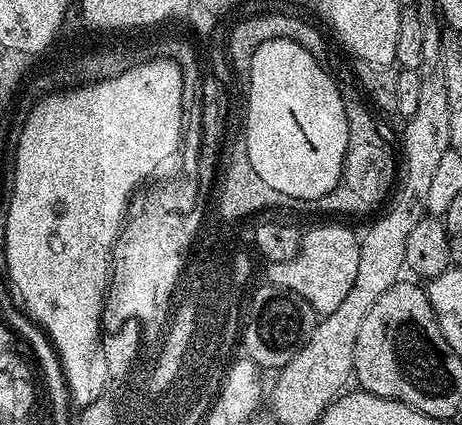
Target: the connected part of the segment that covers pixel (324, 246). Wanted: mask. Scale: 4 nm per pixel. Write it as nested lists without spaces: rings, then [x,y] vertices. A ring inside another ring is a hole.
[[[321,225],[301,238],[297,254],[289,261],[270,264],[268,280],[280,289],[289,289],[295,295],[307,299],[318,315],[335,311],[355,283],[355,271],[359,271],[358,234],[341,225]]]

